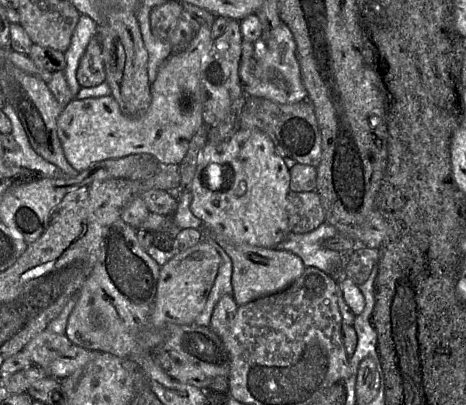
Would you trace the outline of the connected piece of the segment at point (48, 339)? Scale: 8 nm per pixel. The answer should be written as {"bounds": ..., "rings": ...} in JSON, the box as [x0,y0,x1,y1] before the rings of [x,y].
{"bounds":[21,329,72,368],"rings":[[[45,329],[31,339],[21,351],[29,353],[33,365],[46,368],[72,345],[66,334],[57,334]]]}

